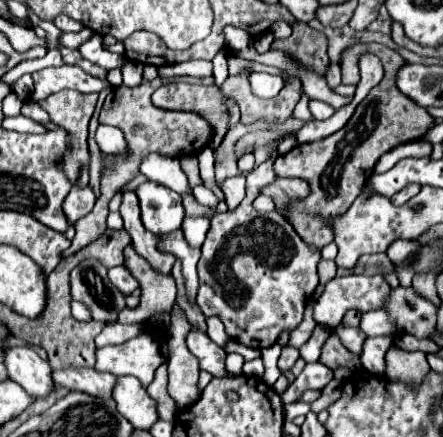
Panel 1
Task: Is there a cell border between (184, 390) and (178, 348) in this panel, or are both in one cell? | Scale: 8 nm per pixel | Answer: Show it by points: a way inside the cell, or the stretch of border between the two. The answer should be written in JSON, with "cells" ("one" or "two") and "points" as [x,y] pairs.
{"cells":"one","points":[[177,369]]}

